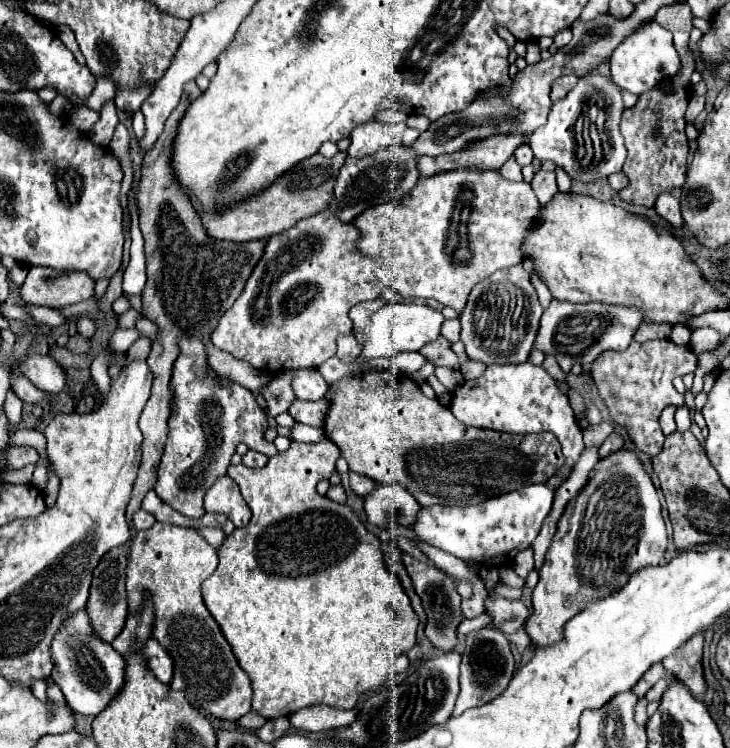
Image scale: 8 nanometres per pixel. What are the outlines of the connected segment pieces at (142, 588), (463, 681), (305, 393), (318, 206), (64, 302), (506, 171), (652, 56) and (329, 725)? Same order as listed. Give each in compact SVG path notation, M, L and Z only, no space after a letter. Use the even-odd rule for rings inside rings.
M156 522L132 538L126 566L128 610L130 614L142 612L144 592L150 594L154 606L152 638L158 640L174 660L170 688L182 690L196 710L234 722L252 710L252 686L246 672L238 668L230 644L202 600L200 586L216 566L216 550L194 528Z
M482 628L476 632L470 632L466 636L466 646L462 652L462 674L460 674L460 694L456 700L456 706L452 710L452 716L460 716L464 710L482 706L496 696L500 696L514 672L514 656L510 652L506 636L496 628ZM480 684L494 684L494 686L480 686Z
M298 370L292 388L300 400L322 400L328 392L328 384L318 370Z
M338 152L334 158L324 158L320 154L314 154L300 164L296 164L292 170L282 174L268 190L264 190L260 196L250 198L238 206L232 206L226 212L220 214L204 214L198 210L208 234L218 240L230 240L230 242L248 242L248 240L264 240L272 234L280 234L288 228L292 228L298 220L314 216L328 208L328 204L334 198L334 182L344 166L346 152Z
M32 266L24 284L20 286L20 298L32 306L72 306L76 302L94 296L94 280L84 272L56 272L44 266Z
M508 160L502 168L500 168L500 176L510 180L510 182L520 182L522 180L522 168L516 164L516 160Z
M656 22L642 24L636 32L632 32L614 52L610 60L612 80L622 88L636 96L652 90L666 76L676 76L680 70L680 56L672 44L672 34Z
M312 706L289 716L292 727L304 732L324 732L348 726L356 718L356 710L338 710L332 706Z

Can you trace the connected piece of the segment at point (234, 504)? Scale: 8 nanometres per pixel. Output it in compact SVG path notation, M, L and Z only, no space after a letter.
M226 474L214 482L214 486L204 496L206 512L220 512L234 522L236 528L242 528L250 522L250 508L244 502L238 484Z

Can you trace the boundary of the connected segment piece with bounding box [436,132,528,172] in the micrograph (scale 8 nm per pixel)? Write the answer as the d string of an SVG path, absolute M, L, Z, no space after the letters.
M516 132L496 134L480 142L474 142L458 152L452 152L450 156L438 156L436 160L442 172L452 172L462 168L498 170L526 140L528 140L526 134L516 134Z

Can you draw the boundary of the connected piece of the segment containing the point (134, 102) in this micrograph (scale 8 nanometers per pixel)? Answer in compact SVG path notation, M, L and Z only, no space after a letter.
M148 84L148 88L136 88L136 92L124 92L124 88L118 88L116 108L132 116L136 110L140 110L140 106L148 98L150 90L152 90L152 84Z

